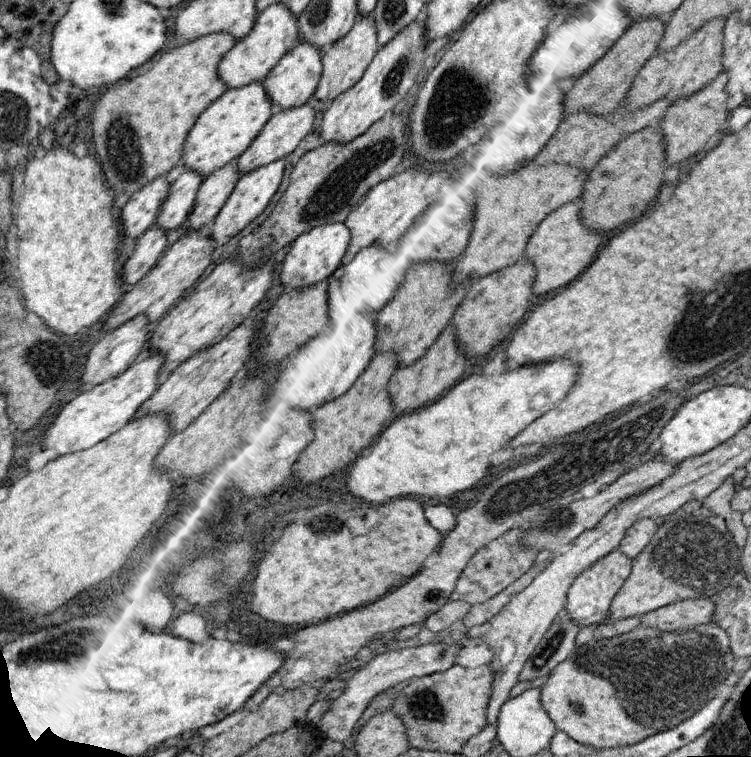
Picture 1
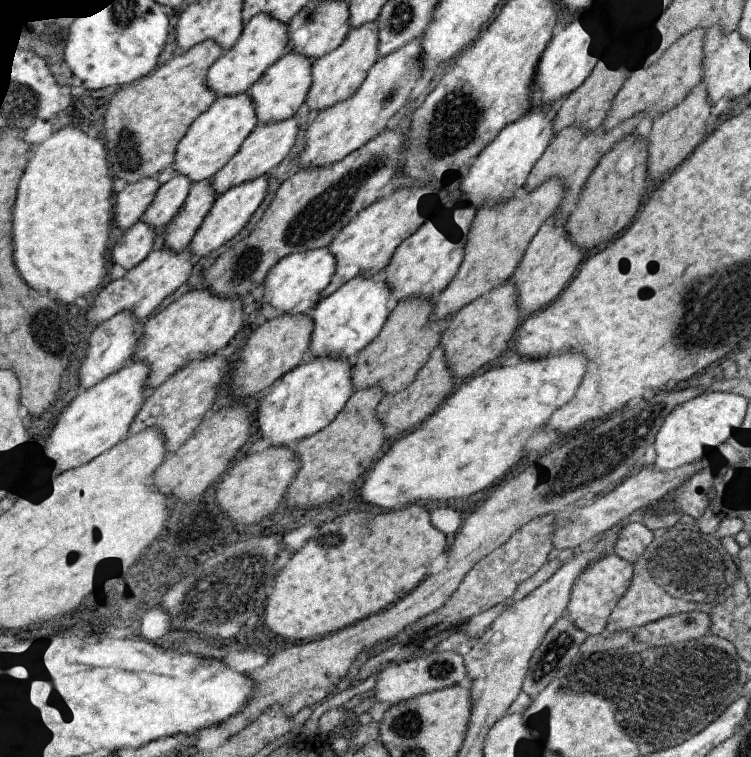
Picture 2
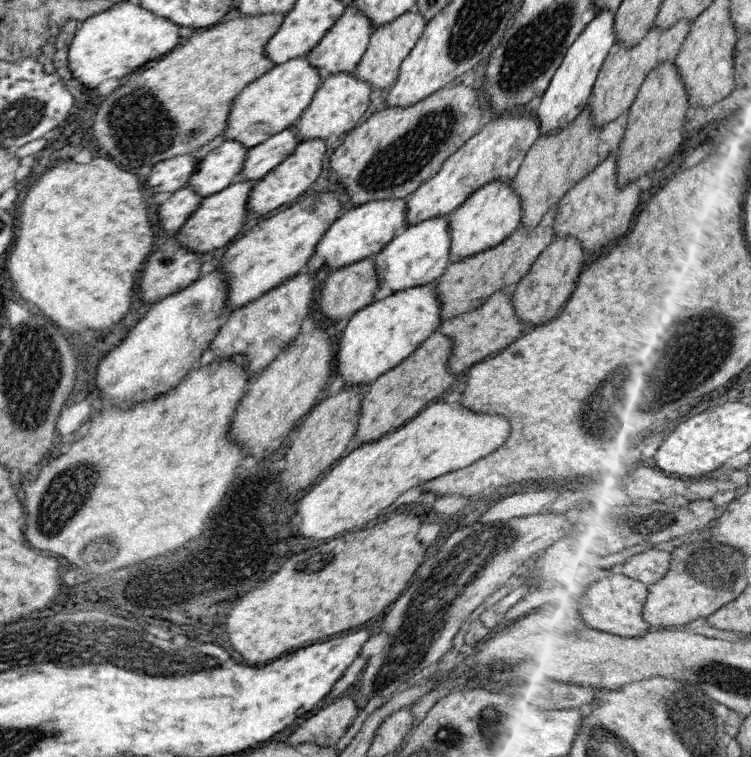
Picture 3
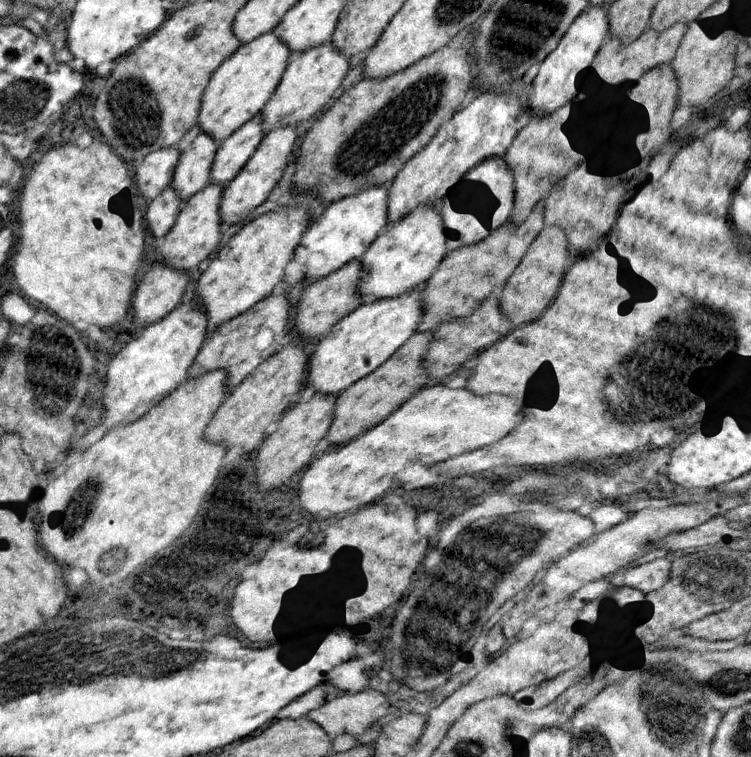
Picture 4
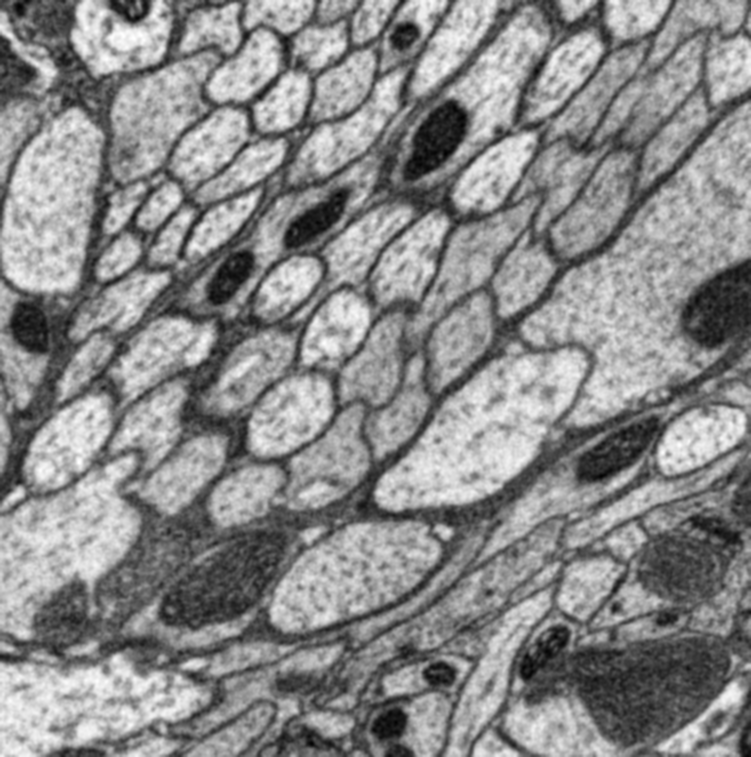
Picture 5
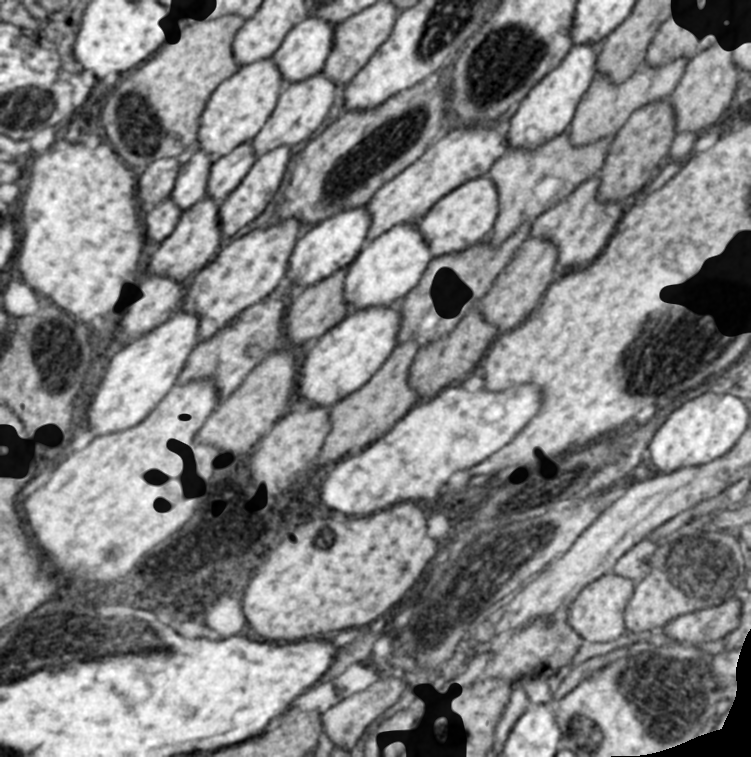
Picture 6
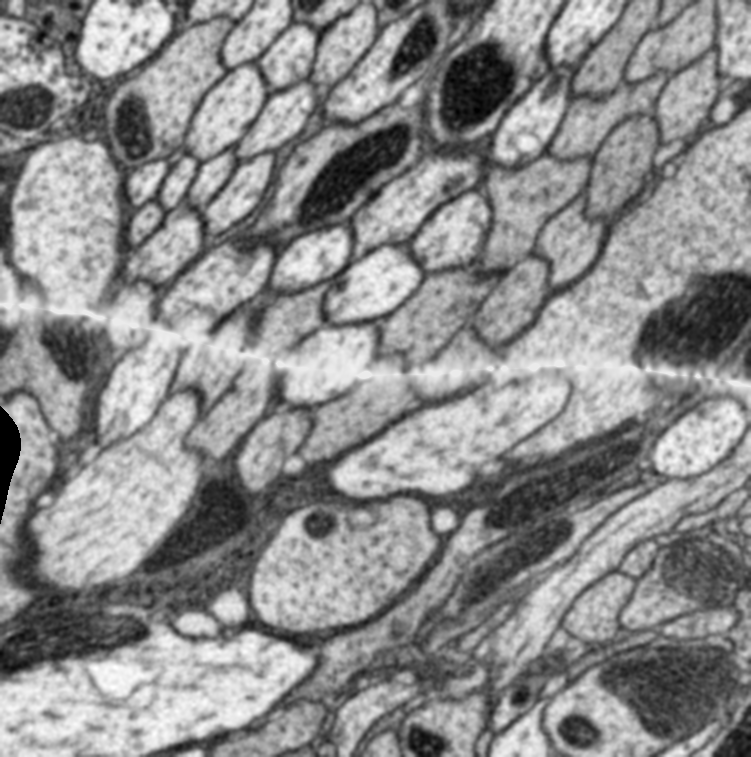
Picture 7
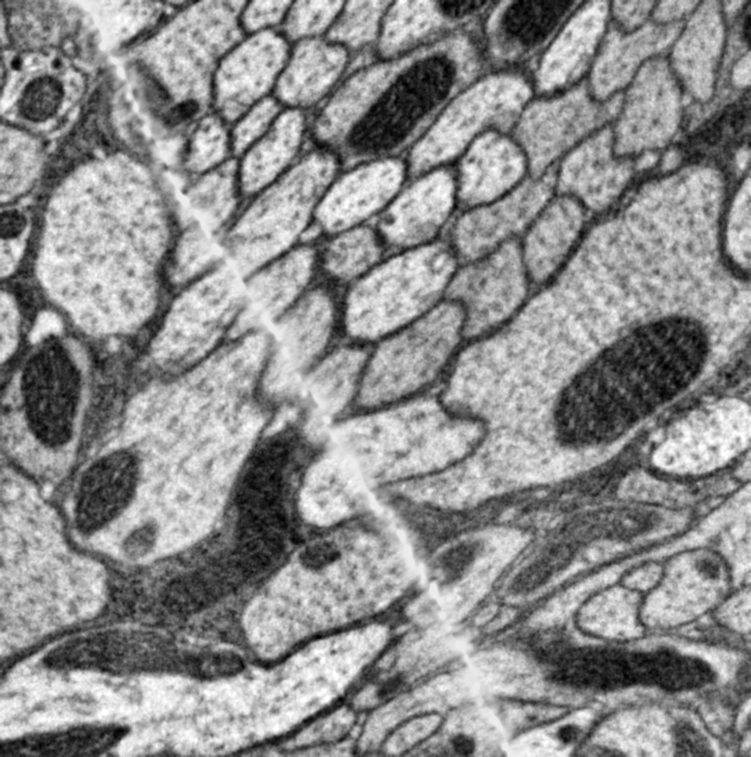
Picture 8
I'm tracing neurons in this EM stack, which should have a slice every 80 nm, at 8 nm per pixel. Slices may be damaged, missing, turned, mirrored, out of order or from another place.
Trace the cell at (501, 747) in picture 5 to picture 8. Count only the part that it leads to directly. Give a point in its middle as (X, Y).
(535, 755)

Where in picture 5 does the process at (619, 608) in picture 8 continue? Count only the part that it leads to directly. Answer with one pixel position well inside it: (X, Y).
(586, 583)

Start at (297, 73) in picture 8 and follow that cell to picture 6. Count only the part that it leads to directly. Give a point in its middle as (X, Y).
(301, 107)

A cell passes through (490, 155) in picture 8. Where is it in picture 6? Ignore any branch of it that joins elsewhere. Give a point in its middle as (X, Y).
(457, 221)

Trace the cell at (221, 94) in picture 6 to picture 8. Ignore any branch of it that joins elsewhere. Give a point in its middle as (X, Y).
(249, 72)

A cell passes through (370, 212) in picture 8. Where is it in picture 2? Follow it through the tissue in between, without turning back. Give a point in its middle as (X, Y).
(293, 285)

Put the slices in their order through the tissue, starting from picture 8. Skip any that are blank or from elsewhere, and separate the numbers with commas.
8, 3, 4, 6, 7, 1, 2, 5

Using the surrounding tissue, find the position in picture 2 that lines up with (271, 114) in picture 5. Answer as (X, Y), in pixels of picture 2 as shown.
(263, 111)

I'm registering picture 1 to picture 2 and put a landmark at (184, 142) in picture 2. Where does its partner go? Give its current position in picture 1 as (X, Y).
(185, 144)

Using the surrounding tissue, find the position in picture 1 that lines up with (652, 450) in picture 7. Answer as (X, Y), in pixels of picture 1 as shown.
(659, 434)

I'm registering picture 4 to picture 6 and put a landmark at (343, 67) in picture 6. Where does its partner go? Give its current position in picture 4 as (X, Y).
(348, 49)

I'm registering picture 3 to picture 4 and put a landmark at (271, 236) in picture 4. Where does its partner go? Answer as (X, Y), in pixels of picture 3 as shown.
(286, 237)

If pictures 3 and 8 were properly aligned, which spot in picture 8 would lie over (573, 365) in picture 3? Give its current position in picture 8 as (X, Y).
(571, 346)

